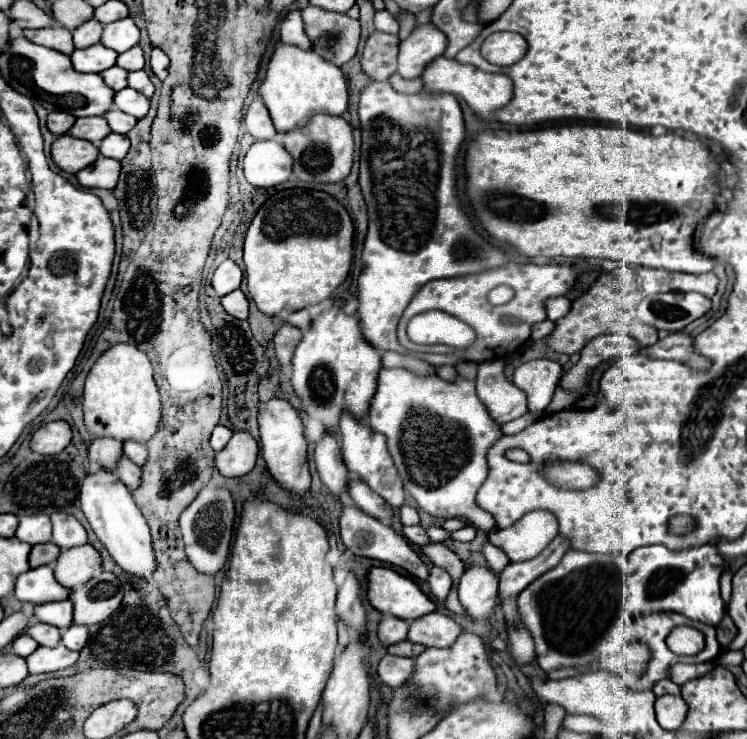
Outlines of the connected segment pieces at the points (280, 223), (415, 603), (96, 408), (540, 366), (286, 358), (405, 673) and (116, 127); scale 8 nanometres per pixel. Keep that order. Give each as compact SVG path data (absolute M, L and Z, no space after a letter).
M291 188L269 196L247 230L243 250L249 294L255 300L257 308L267 316L277 316L281 310L295 312L327 300L349 274L353 258L353 232L355 226L349 212L329 194L317 196L303 188Z
M371 568L367 596L379 612L389 612L403 620L421 618L437 608L411 578L391 568Z
M123 342L105 350L85 378L83 414L85 426L93 438L111 436L121 442L137 440L145 444L157 432L157 424L161 420L159 390L145 352Z
M541 358L515 368L513 384L527 394L529 412L545 412L559 384L563 368L559 362Z
M283 324L273 336L277 360L285 370L289 370L289 366L291 366L291 358L293 358L293 350L295 350L297 342L301 342L301 330L291 324Z
M385 654L383 660L379 662L377 674L379 674L379 678L381 678L387 686L399 688L399 684L405 684L405 680L411 678L411 674L413 674L413 664L415 664L413 658L401 658L401 656Z
M109 110L109 112L105 112L103 118L111 126L111 130L119 132L119 134L127 134L135 126L135 122L137 122L133 116L129 116L129 114L121 112L121 110Z

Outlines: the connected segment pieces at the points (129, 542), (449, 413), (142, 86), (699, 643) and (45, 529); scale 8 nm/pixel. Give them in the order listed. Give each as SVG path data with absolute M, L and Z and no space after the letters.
M93 468L85 480L83 480L83 514L87 522L91 524L97 538L103 542L103 546L109 550L113 560L129 574L135 574L139 578L149 576L157 562L153 556L153 544L151 544L151 532L141 516L141 510L133 502L133 496L121 480L117 480L115 472L105 472L105 468Z
M381 368L377 376L377 390L369 404L367 422L375 432L387 436L387 448L393 456L403 488L415 498L419 508L437 518L465 518L481 532L491 532L495 520L491 514L483 512L473 504L473 498L487 478L485 454L489 446L501 438L501 428L491 420L489 412L475 394L475 384L457 376L455 382L445 382L437 374L417 376L405 368Z
M145 70L129 72L129 74L127 74L127 86L143 92L143 96L147 96L147 98L151 98L153 92L155 92L155 86L151 84L151 80L149 80L149 76L147 76Z
M675 626L667 636L667 646L677 655L695 655L705 646L704 635L691 626Z
M47 514L21 516L15 536L27 544L51 542L51 520L49 520L49 516Z

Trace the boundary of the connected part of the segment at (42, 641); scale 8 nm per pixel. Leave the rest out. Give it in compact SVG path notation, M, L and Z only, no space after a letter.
M35 622L29 626L27 634L39 644L39 646L57 646L61 642L61 630L51 626L51 624L43 624L43 622Z

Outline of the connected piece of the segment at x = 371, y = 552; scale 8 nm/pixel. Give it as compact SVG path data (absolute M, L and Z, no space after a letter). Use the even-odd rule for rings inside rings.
M345 504L343 512L339 516L339 528L341 528L341 540L343 544L357 556L365 556L365 558L373 558L373 560L381 560L393 566L399 566L403 570L407 570L411 576L419 578L419 580L427 580L429 568L427 564L421 560L421 556L411 548L411 544L397 534L391 526L381 524L377 518L361 512L357 506L353 504Z

